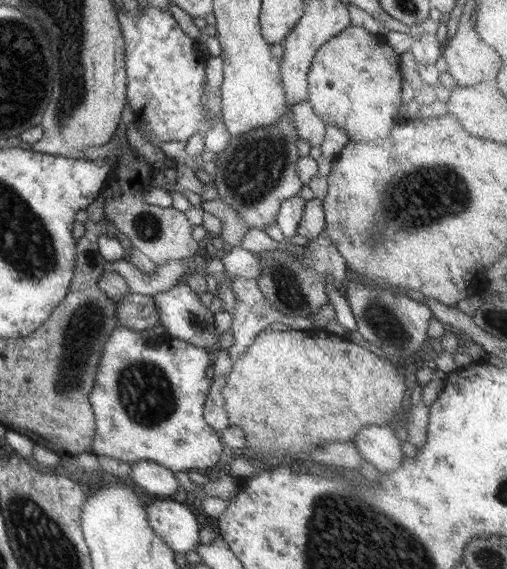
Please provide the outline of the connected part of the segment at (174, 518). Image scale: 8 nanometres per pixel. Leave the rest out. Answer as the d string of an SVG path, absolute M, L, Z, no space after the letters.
M156 501L148 505L151 528L165 541L174 553L196 552L200 525L192 511L176 501Z

